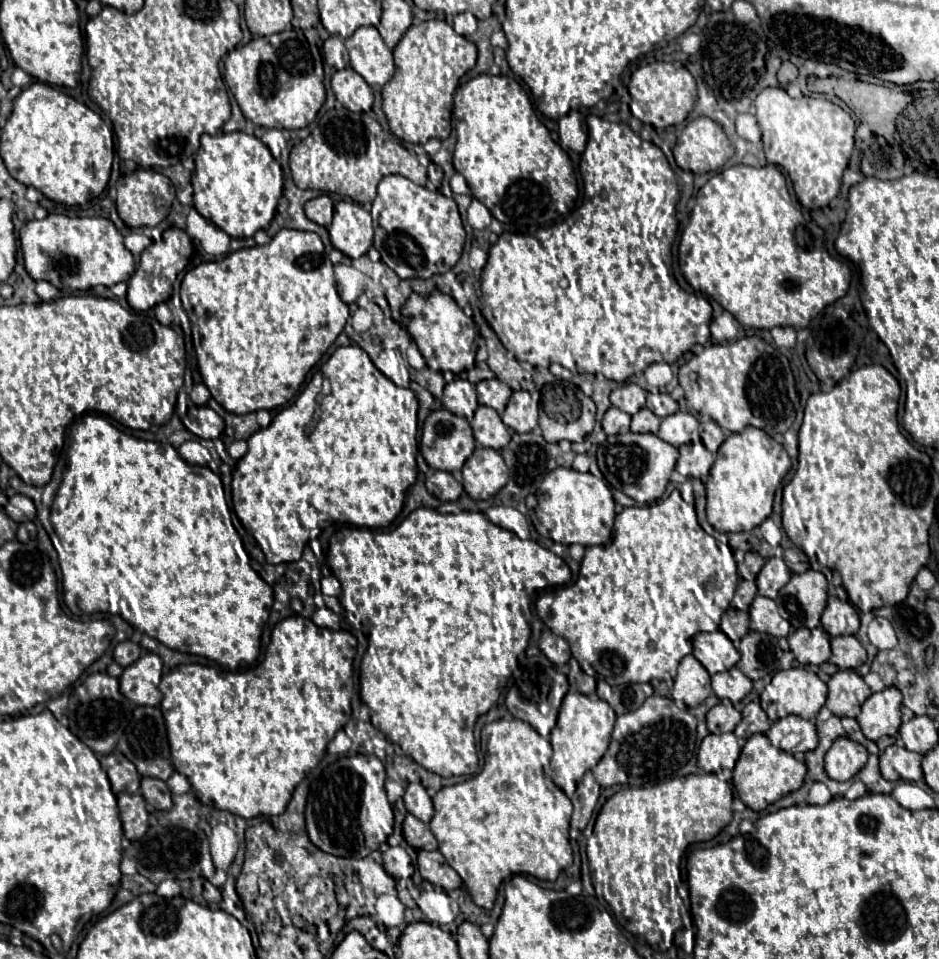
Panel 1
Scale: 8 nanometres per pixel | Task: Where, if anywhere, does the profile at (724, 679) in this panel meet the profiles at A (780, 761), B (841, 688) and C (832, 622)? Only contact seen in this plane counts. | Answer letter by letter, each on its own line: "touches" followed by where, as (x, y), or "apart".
A: apart
B: apart
C: apart

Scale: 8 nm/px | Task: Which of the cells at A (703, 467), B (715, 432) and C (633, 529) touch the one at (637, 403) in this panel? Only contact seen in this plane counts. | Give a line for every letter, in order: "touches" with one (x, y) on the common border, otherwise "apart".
A: apart
B: apart
C: apart

